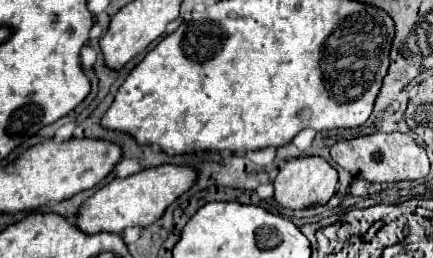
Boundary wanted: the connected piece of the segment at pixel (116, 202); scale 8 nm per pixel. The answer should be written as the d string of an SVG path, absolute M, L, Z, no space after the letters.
M183 165L149 167L125 179L113 179L81 205L77 227L85 233L123 233L125 227L147 227L155 223L179 195L189 191L195 181L197 171Z

